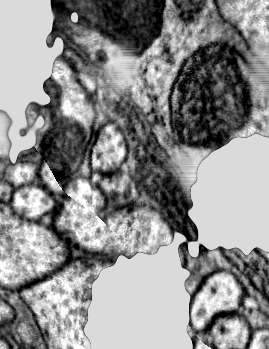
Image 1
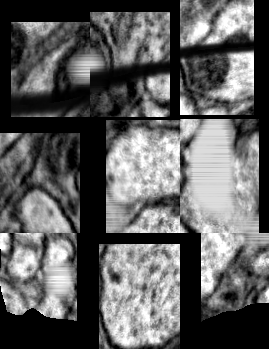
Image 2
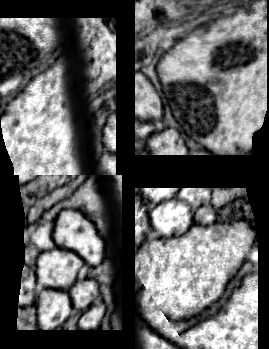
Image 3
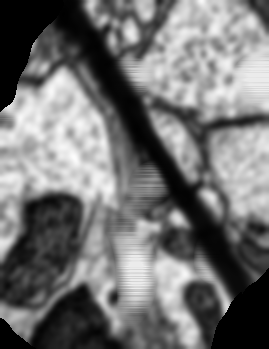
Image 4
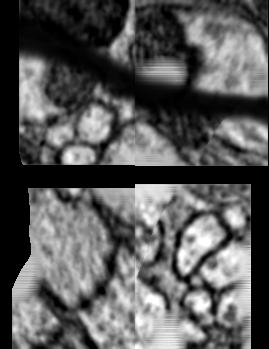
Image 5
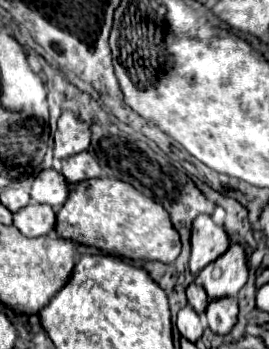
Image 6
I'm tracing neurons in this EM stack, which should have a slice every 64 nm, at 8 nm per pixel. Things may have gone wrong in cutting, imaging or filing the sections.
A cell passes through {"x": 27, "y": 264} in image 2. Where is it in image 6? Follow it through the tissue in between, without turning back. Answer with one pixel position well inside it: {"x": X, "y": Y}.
{"x": 221, "y": 317}

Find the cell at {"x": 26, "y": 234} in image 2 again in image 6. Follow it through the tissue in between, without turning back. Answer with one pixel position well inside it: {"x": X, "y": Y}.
{"x": 228, "y": 275}

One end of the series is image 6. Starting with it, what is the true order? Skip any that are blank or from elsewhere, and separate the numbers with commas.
6, 4, 5, 3, 1, 2

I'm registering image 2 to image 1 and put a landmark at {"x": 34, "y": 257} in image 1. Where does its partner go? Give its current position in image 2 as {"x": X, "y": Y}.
{"x": 201, "y": 216}

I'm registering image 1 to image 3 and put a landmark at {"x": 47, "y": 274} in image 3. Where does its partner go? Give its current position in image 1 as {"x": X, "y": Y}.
{"x": 240, "y": 334}

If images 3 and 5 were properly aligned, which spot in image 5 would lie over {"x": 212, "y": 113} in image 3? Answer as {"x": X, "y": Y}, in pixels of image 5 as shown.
{"x": 58, "y": 73}

